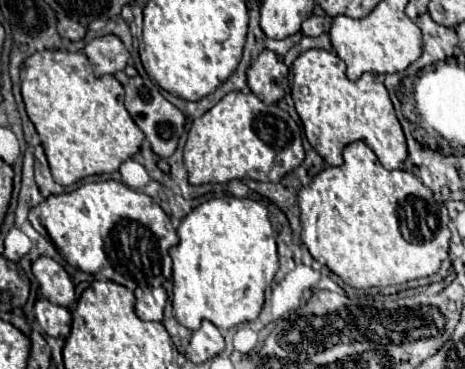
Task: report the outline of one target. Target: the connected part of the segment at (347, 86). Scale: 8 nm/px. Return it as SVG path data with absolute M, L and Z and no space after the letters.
M309 49L301 53L293 63L293 84L291 96L295 109L301 117L305 137L311 143L311 147L325 159L327 165L341 165L343 149L353 141L365 141L381 161L385 169L399 169L403 161L407 159L407 141L401 129L401 123L395 115L395 107L391 103L391 97L385 89L385 85L377 79L373 73L363 73L357 81L349 81L345 75L345 63L333 53L325 49Z

